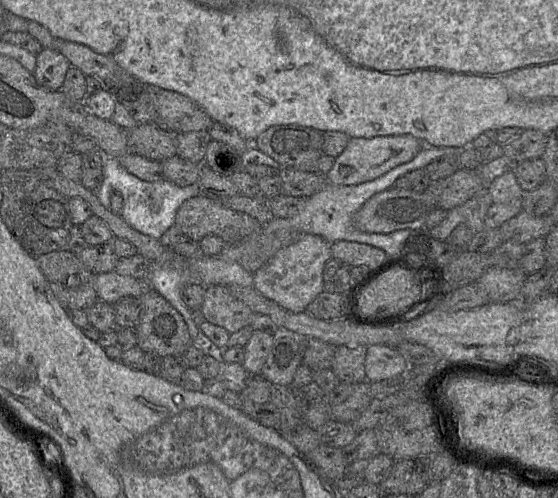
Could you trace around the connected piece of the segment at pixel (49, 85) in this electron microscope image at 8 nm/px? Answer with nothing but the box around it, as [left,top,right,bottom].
[33,48,71,90]

